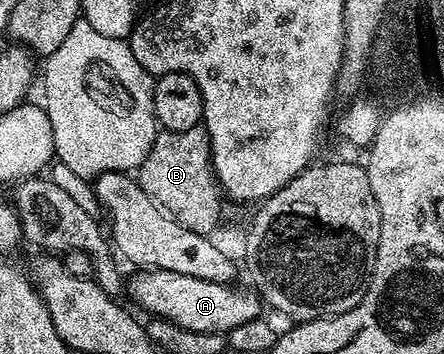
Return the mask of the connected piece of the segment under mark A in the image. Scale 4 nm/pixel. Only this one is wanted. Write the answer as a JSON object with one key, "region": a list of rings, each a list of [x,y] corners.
{"region":[[[140,269],[129,278],[129,294],[131,298],[143,310],[148,310],[148,315],[156,318],[164,318],[170,322],[176,322],[181,328],[189,328],[193,332],[209,332],[210,334],[227,335],[230,330],[237,328],[237,324],[245,324],[249,320],[260,317],[261,299],[254,289],[238,290],[238,285],[225,282],[210,282],[209,280],[197,280],[197,276],[181,276],[181,272],[169,272],[168,270]]]}

